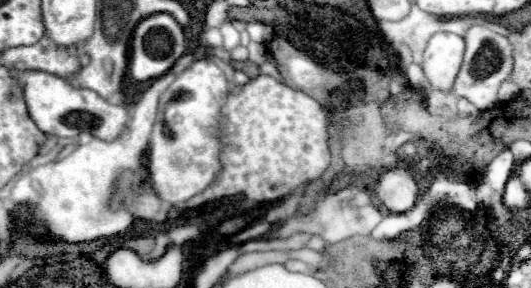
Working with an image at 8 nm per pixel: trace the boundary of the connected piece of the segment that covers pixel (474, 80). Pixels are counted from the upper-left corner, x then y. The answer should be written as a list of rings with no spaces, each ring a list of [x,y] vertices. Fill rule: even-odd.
[[[475,25],[469,29],[469,33],[465,35],[465,43],[467,43],[467,51],[465,51],[465,59],[463,65],[459,69],[459,75],[453,83],[453,93],[457,97],[465,97],[469,99],[477,109],[487,111],[493,109],[499,101],[497,101],[497,91],[499,85],[509,79],[509,73],[513,69],[513,47],[509,43],[507,37],[483,27],[483,25]]]

